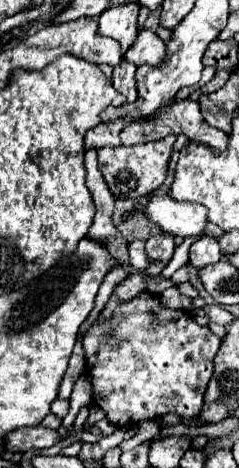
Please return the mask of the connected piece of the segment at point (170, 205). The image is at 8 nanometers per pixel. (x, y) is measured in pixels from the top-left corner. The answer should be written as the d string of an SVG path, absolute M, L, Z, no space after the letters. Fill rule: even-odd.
M152 195L146 205L146 215L162 231L180 237L200 237L208 223L208 211L198 203L180 203L172 197Z

